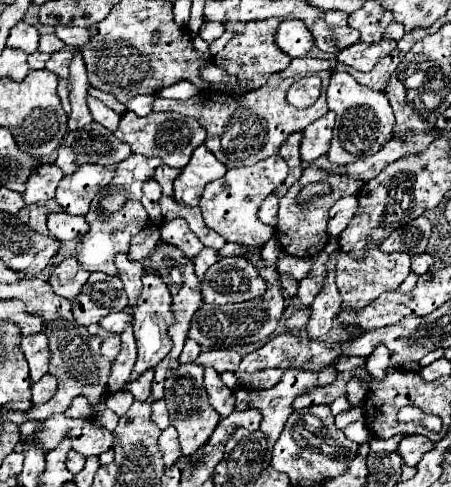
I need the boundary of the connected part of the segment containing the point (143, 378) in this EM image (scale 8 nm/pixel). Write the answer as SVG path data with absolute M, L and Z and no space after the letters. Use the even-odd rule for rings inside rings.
M145 370L137 380L129 384L129 392L135 396L135 400L145 402L151 396L151 382L153 382L153 370Z

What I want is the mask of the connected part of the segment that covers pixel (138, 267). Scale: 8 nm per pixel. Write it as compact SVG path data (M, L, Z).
M119 254L119 268L117 268L117 276L121 278L121 282L125 284L125 292L129 296L129 306L127 310L133 308L135 304L135 298L139 296L139 290L141 290L141 274L143 274L143 264L135 264L135 262L129 262L127 254Z

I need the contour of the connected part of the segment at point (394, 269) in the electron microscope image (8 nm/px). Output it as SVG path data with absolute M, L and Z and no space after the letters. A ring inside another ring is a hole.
M369 244L367 246L367 258L363 262L355 262L351 256L339 252L339 262L337 262L337 286L343 298L341 308L351 308L351 310L361 310L367 304L371 304L379 294L387 290L397 290L401 282L409 276L411 264L409 264L409 254L395 252L395 254L383 254L379 246Z

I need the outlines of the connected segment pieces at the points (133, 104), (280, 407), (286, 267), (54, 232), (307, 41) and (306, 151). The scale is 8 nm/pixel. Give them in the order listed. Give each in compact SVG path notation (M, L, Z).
M135 96L131 100L127 100L127 110L135 112L137 116L147 116L151 112L151 104L153 104L153 96Z
M329 366L327 370L319 370L319 372L305 372L305 370L287 370L287 374L281 378L281 382L269 390L259 390L259 392L249 392L251 394L251 408L263 410L263 422L261 422L261 432L267 436L267 462L263 464L263 468L269 466L271 460L271 448L277 442L287 418L291 416L293 408L291 402L295 400L295 396L299 396L301 392L307 392L311 388L319 388L319 386L329 386L333 380L337 378L337 370L333 366Z
M285 252L279 254L279 262L277 262L277 272L279 274L291 274L299 282L299 280L303 280L303 274L307 274L309 268L311 268L311 260L293 258Z
M51 214L51 218L47 220L47 228L49 228L51 236L55 236L61 242L67 242L67 240L77 240L83 234L87 234L89 224L83 216Z
M285 20L279 24L275 42L279 48L291 58L305 58L309 50L315 46L311 32L301 20Z
M327 112L319 122L313 122L303 132L301 140L301 158L307 162L313 162L315 158L327 154L329 142L333 138L333 124L335 124L335 112Z

